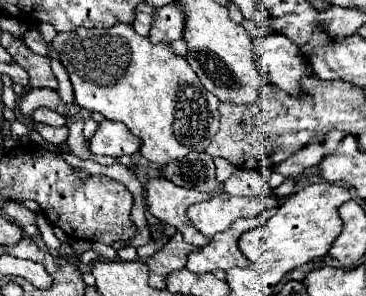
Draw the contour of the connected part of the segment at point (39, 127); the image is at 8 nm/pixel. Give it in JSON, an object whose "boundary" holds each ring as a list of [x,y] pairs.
{"boundary":[[[36,124],[34,130],[36,130],[48,144],[62,144],[62,142],[66,142],[66,138],[68,138],[68,128],[66,128],[66,126],[54,128],[54,126],[48,126],[48,124]]]}

